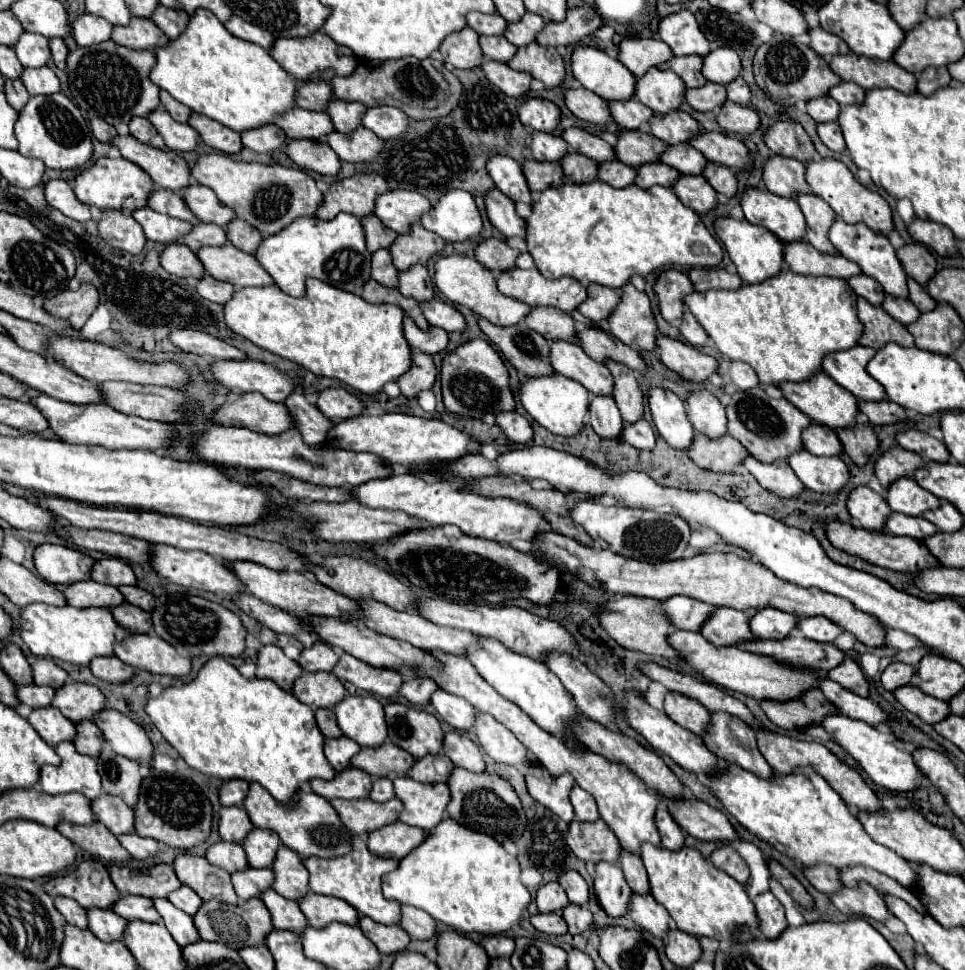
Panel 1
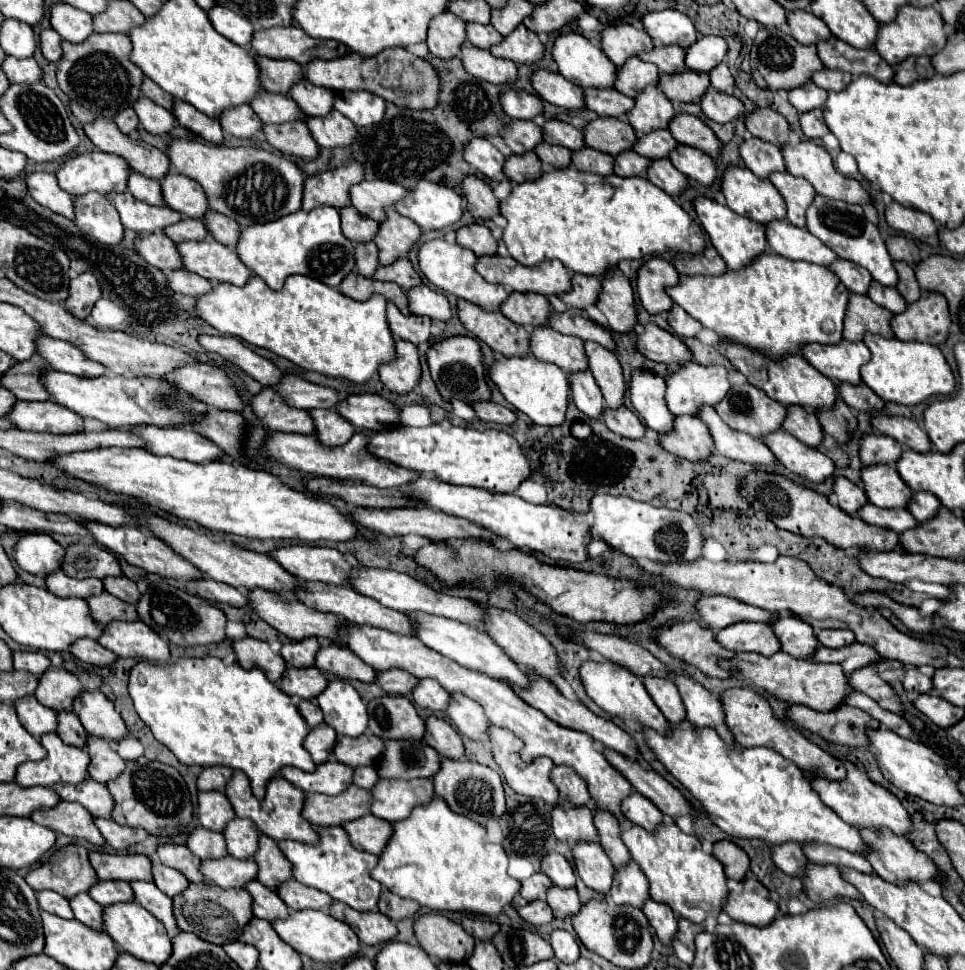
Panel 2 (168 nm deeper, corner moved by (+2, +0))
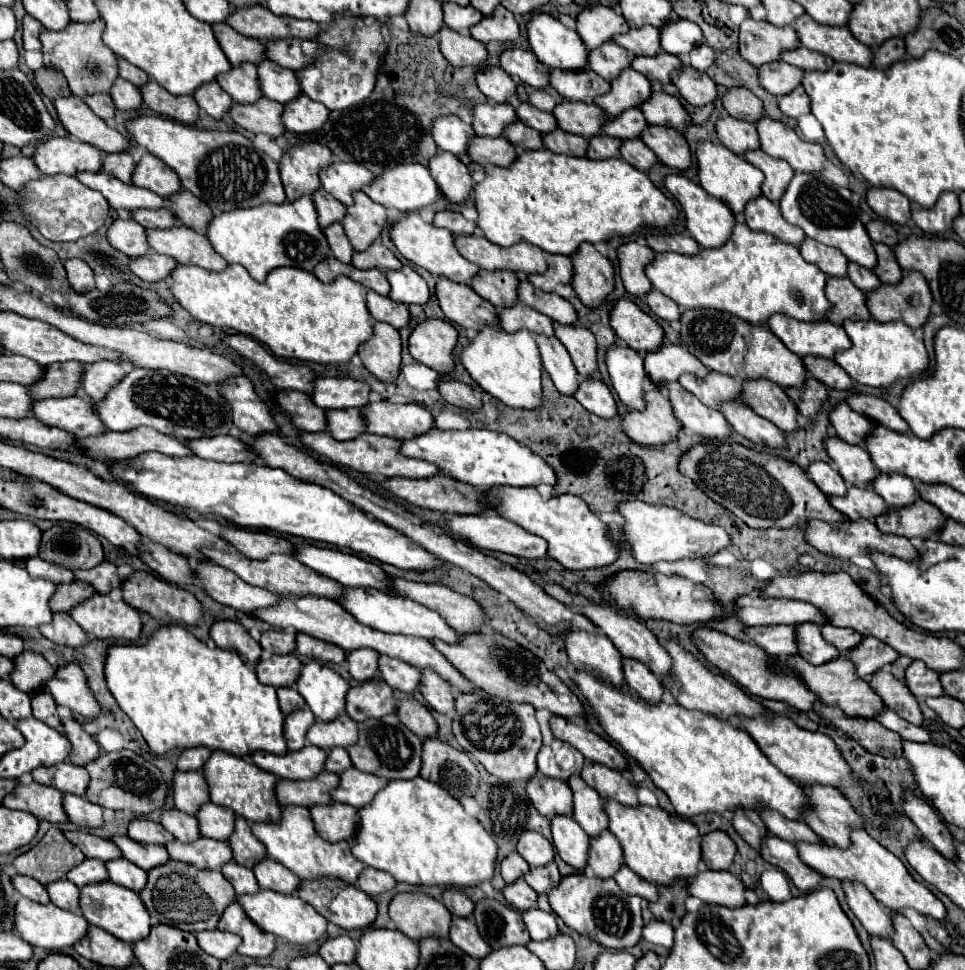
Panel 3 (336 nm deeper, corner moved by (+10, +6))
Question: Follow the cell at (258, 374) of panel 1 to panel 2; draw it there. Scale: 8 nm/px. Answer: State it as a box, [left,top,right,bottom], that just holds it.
[275,375,341,409]

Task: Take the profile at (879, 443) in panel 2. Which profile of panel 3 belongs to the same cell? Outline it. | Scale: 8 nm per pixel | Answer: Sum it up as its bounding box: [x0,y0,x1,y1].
[829,403,875,445]

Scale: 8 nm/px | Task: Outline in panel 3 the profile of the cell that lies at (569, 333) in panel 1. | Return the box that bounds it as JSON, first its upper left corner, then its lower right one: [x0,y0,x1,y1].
[471,271,519,311]

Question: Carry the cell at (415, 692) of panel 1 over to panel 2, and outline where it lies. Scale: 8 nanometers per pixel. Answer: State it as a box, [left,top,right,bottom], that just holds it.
[375,669,417,695]

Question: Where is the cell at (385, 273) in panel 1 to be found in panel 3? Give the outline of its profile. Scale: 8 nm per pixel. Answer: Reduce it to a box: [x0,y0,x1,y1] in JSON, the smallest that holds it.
[323,223,353,263]

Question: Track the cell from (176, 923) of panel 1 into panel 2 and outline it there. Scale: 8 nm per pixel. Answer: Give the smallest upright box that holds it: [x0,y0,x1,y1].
[129,881,177,931]

